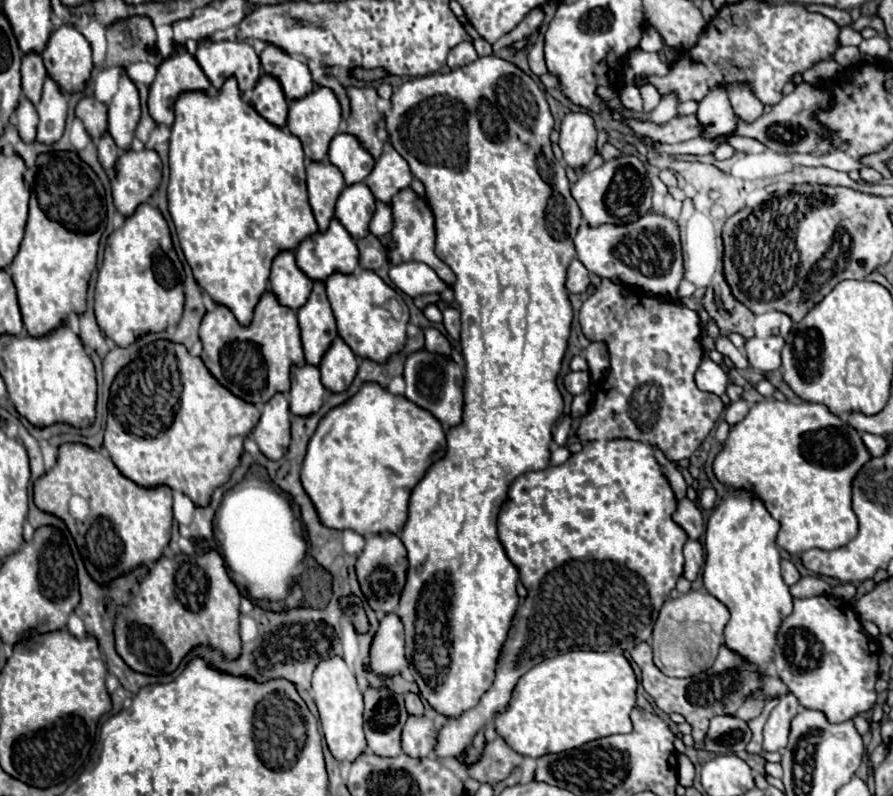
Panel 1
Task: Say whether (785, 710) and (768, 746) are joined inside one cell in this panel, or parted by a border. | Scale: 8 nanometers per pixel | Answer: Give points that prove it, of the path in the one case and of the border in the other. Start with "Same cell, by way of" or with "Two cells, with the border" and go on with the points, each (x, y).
Same cell, by way of (781, 728)

